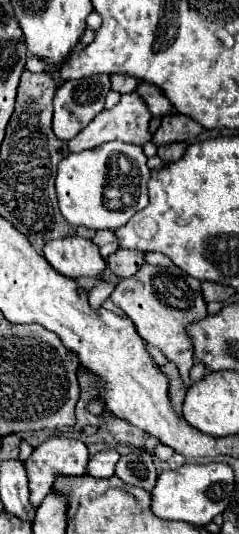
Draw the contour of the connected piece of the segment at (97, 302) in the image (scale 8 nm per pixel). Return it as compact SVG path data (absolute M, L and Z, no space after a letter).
M100 280L100 282L96 282L96 286L88 292L88 302L90 302L94 308L102 308L104 300L108 300L108 298L110 298L112 290L114 290L114 286L112 286L112 284L108 284L108 282Z

